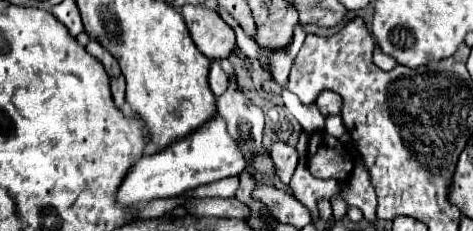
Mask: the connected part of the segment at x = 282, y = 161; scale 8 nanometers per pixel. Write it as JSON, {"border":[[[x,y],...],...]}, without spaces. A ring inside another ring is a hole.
{"border":[[[277,139],[275,143],[271,143],[269,153],[271,153],[271,157],[273,157],[275,167],[279,169],[281,181],[283,181],[283,183],[289,183],[289,179],[291,179],[295,167],[297,167],[297,159],[299,159],[295,147],[291,147],[291,145],[287,145],[285,141]]]}

